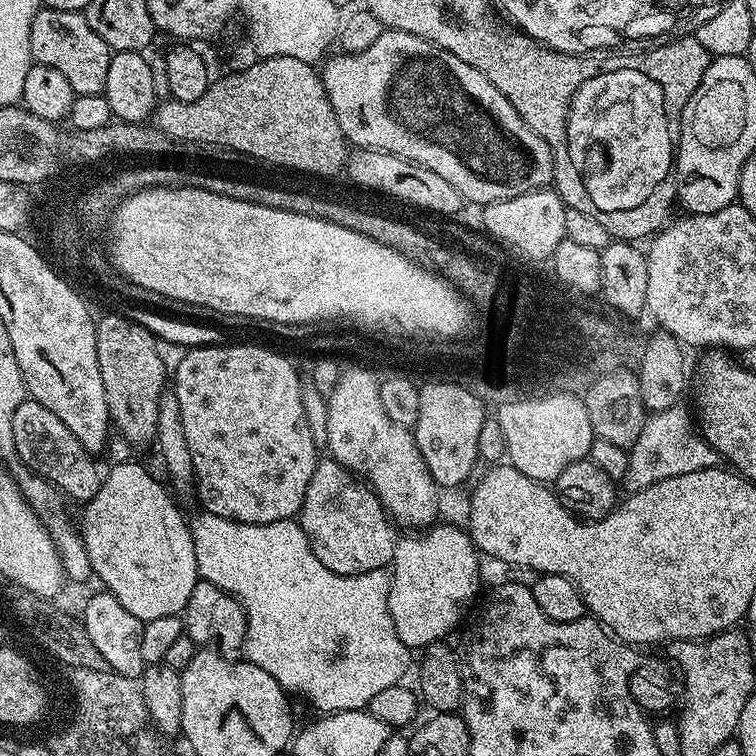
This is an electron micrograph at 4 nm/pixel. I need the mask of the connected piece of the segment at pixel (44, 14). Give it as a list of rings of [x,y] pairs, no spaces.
[[[41,7],[30,26],[28,37],[33,61],[54,66],[54,70],[60,71],[66,82],[70,82],[76,96],[103,93],[114,53],[102,38],[98,38],[98,34],[94,34],[94,30],[90,30],[90,22],[84,12]]]

